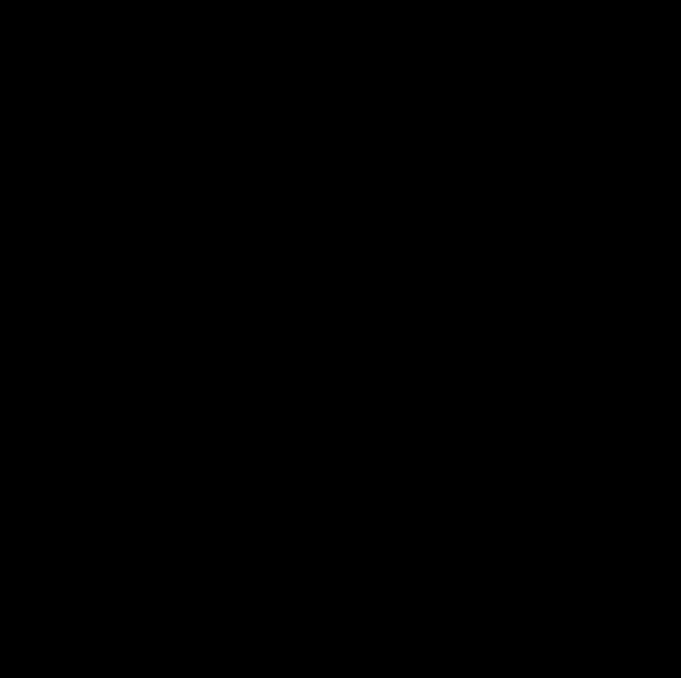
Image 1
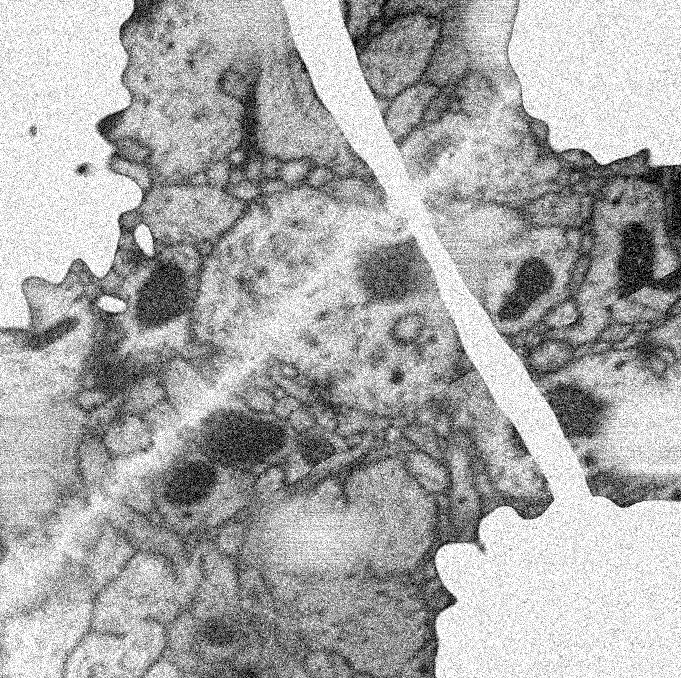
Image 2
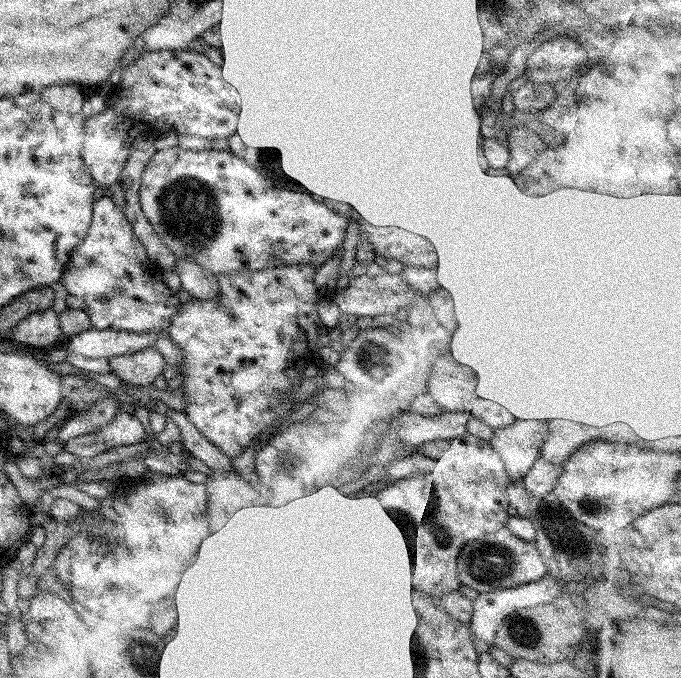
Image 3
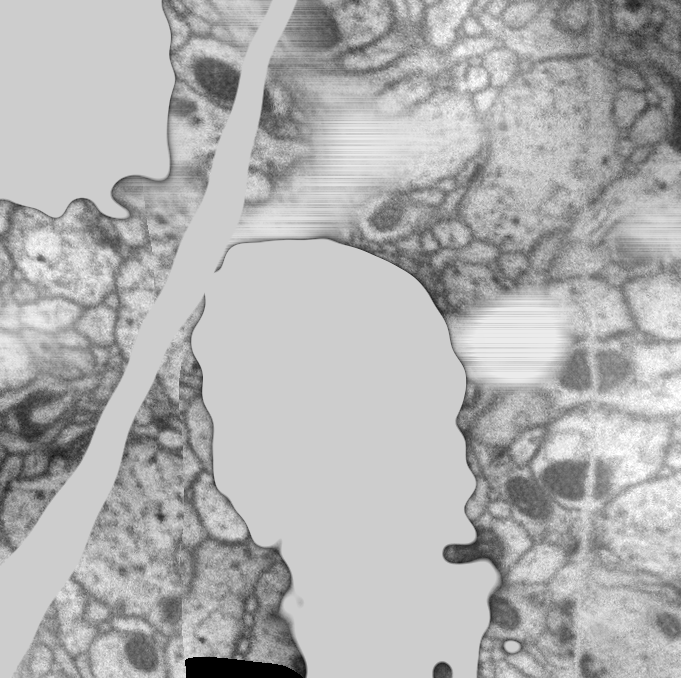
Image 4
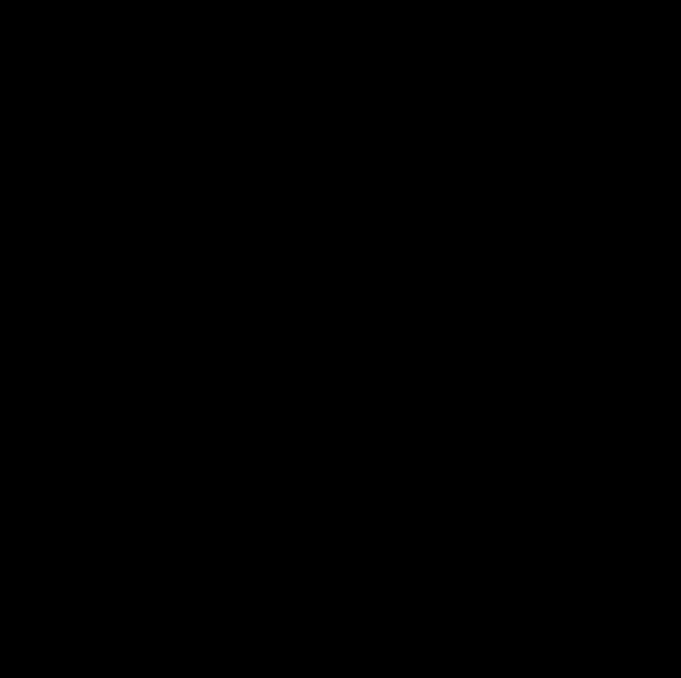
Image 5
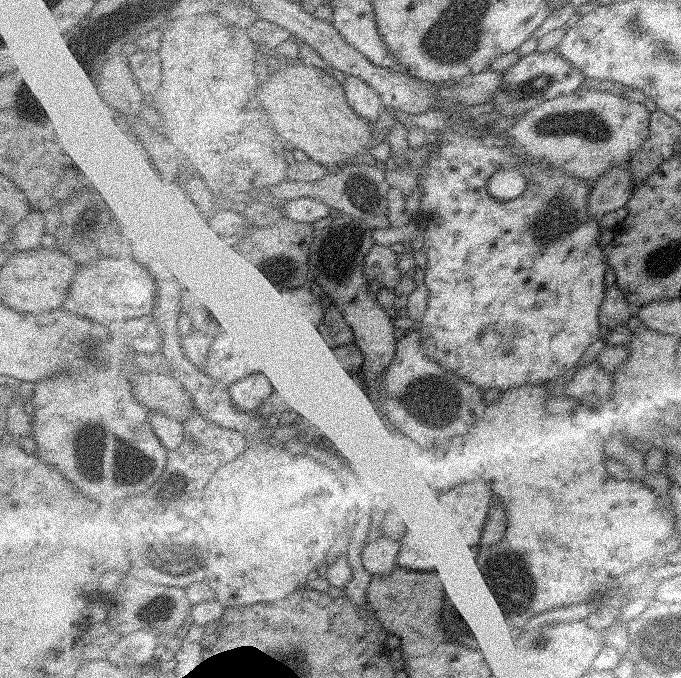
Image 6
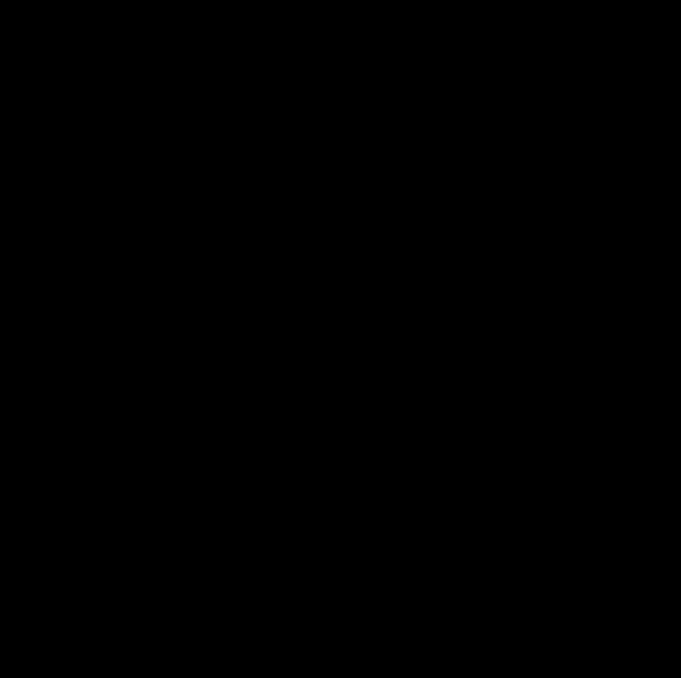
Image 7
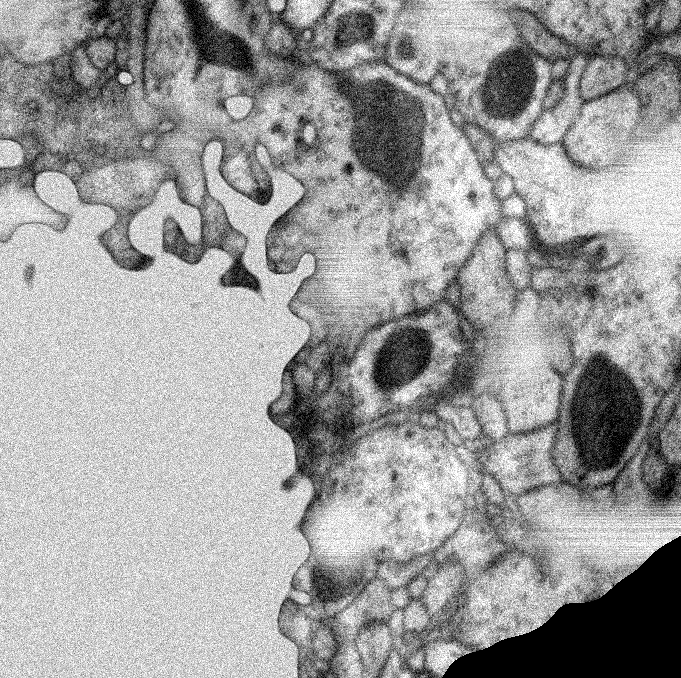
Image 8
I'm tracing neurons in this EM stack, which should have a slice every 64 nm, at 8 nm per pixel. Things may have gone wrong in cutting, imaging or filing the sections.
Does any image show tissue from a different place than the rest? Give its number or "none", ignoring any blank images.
none

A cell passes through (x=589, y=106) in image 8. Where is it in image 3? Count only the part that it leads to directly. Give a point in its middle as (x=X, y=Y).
(x=26, y=387)

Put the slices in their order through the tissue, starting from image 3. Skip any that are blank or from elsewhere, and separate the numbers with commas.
3, 4, 6, 2, 8

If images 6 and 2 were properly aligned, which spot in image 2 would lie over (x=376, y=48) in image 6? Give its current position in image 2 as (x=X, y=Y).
(x=490, y=489)

